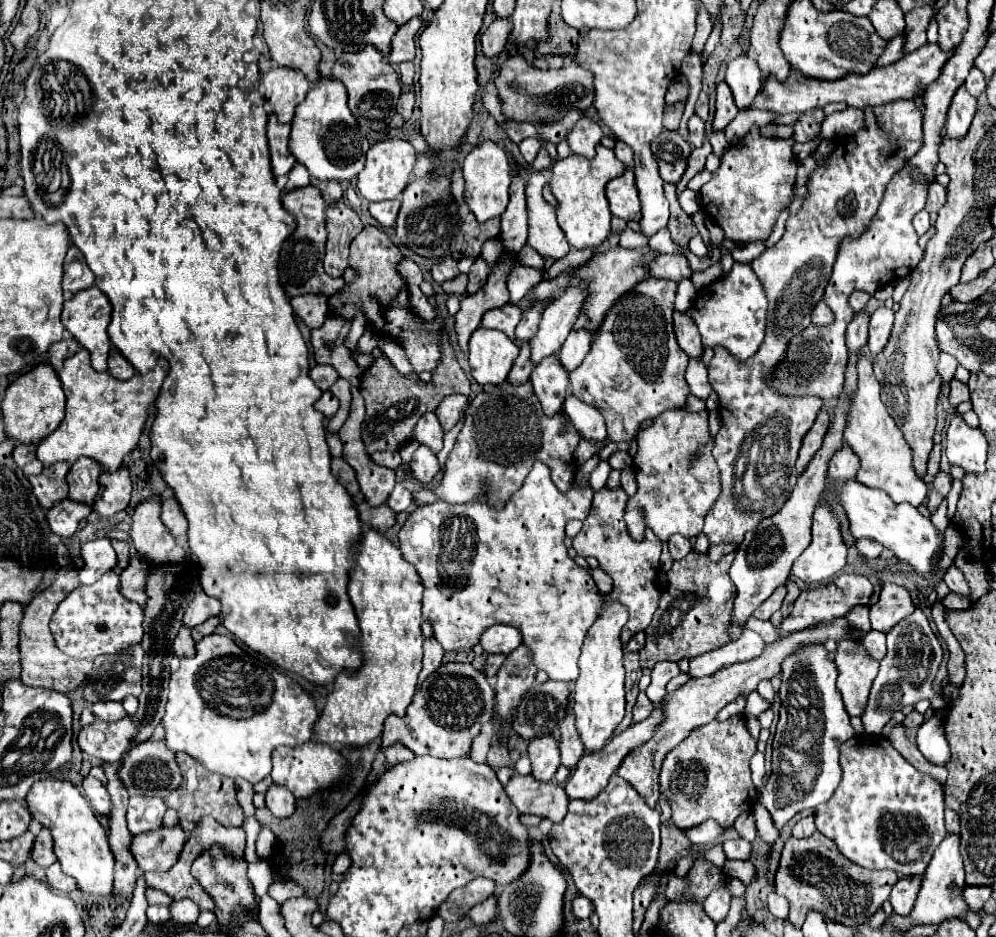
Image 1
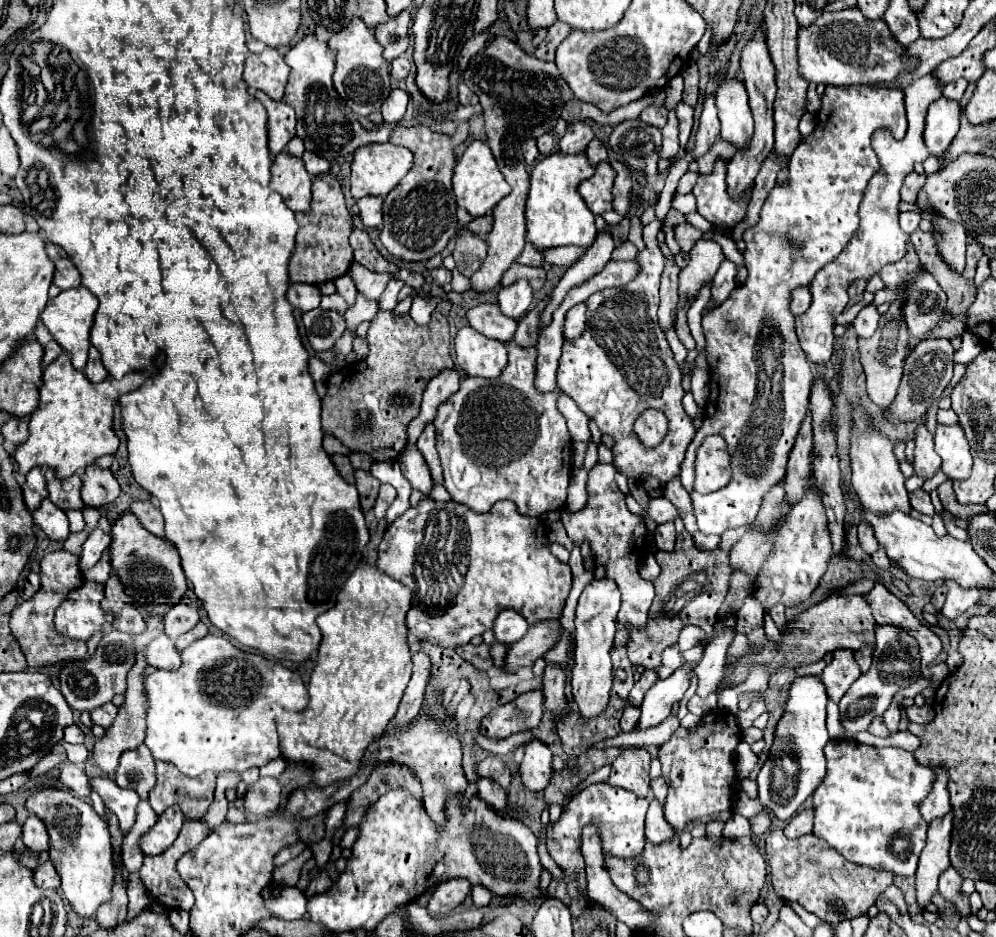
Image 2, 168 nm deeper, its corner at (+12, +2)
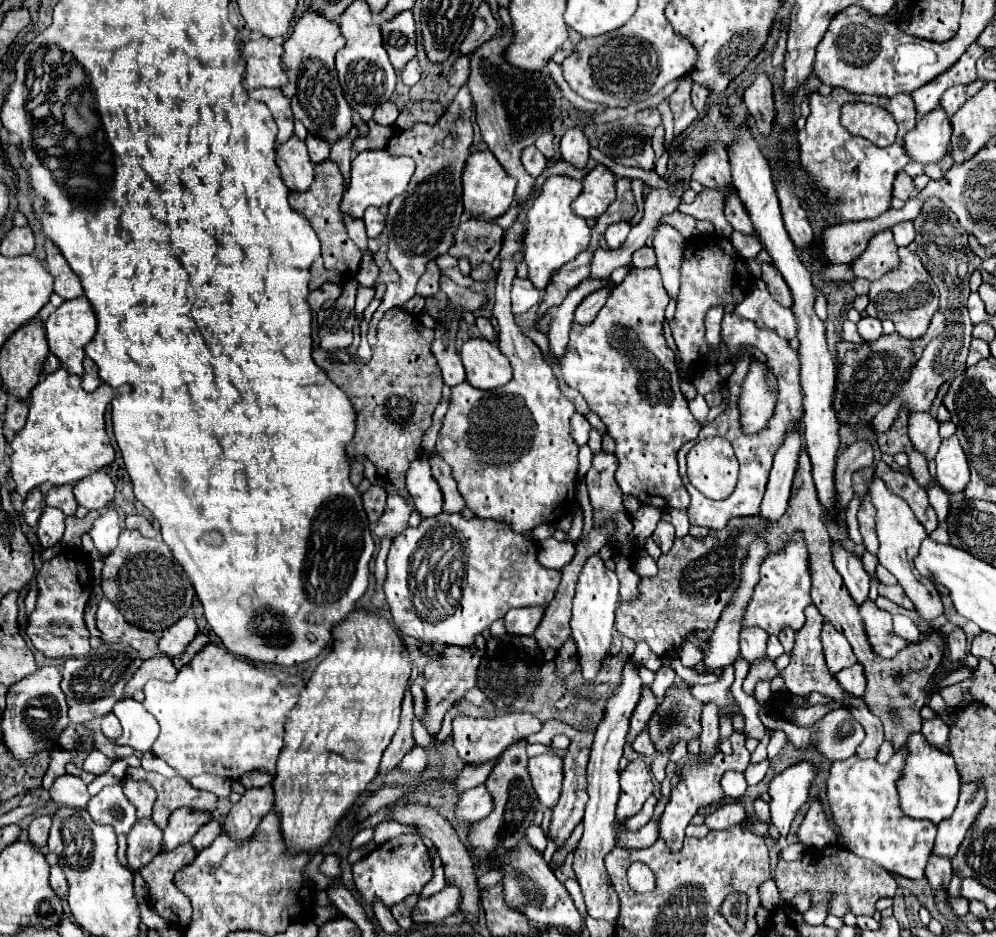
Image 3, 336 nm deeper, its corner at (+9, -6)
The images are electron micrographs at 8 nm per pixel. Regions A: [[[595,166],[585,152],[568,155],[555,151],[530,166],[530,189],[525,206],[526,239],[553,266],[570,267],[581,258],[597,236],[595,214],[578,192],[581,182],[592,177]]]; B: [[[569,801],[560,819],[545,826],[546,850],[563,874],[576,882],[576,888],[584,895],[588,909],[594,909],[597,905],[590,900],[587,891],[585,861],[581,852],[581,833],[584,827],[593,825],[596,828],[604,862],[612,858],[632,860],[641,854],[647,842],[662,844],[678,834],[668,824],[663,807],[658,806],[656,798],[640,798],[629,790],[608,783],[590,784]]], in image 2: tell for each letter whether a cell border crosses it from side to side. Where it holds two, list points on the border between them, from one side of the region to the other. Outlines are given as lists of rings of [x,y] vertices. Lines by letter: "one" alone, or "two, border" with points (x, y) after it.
A: two, border (584, 249), (580, 246), (569, 244), (553, 246), (541, 251)
B: two, border (650, 798), (644, 817), (644, 834), (647, 841)

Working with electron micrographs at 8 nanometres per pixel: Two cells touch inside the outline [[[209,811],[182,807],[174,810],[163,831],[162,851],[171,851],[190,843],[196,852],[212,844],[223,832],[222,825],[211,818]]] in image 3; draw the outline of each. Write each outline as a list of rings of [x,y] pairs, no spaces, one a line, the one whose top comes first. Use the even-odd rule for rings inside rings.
[[[189,807],[174,810],[163,831],[162,851],[171,851],[185,843],[190,843],[199,828],[212,819],[211,816],[209,811],[194,810]]]
[[[211,819],[207,824],[199,828],[199,831],[195,833],[190,844],[195,847],[197,853],[201,852],[201,850],[204,850],[212,844],[222,832],[222,825],[215,821],[215,819]]]

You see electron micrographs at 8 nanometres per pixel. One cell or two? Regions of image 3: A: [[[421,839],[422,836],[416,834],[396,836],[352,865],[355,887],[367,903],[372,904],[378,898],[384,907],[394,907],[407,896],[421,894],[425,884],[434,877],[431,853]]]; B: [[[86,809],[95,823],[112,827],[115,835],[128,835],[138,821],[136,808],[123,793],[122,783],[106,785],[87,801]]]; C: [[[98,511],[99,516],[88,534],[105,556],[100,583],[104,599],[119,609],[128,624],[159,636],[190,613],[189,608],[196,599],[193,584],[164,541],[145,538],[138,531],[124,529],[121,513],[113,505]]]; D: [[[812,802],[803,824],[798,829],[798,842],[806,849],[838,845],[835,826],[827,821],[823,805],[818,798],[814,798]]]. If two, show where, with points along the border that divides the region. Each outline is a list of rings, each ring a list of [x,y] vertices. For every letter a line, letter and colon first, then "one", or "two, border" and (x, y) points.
A: one
B: one
C: two, border (123, 528), (117, 537), (113, 550), (105, 557)
D: one

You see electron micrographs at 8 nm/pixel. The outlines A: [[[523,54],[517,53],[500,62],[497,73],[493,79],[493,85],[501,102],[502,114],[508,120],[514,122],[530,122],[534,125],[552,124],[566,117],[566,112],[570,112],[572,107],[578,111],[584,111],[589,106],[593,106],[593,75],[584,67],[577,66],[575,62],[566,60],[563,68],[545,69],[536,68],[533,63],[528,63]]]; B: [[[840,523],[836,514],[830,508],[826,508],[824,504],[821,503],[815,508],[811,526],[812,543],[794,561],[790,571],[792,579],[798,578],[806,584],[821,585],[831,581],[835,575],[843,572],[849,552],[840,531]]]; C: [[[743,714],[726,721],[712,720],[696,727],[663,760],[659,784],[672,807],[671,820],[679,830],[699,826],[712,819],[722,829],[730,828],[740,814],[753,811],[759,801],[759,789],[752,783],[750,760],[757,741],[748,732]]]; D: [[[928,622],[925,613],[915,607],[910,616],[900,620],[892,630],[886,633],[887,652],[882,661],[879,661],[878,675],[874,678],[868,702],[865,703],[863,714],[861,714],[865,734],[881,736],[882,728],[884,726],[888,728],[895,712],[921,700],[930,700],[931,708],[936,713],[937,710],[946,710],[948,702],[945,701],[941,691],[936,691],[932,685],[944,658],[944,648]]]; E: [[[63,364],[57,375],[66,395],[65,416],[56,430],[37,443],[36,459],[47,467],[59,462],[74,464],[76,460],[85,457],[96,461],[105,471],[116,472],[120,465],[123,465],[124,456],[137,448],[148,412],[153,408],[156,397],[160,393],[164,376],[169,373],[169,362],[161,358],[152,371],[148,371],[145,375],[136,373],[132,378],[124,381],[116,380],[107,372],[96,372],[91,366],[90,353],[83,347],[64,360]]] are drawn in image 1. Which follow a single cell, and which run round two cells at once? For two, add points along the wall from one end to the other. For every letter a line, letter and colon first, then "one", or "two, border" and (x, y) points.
A: one
B: one
C: one
D: one
E: one

